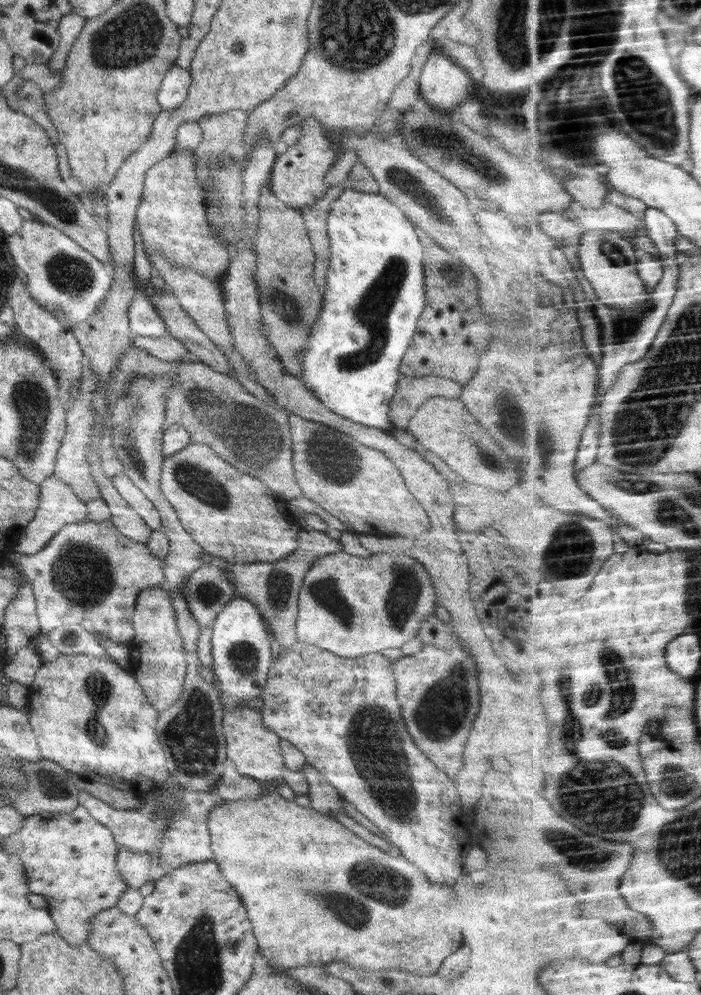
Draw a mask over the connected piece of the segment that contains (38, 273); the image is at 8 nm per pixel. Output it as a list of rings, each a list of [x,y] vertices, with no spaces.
[[[26,220],[18,232],[5,236],[5,242],[14,264],[26,274],[28,282],[24,286],[32,299],[68,330],[73,330],[76,323],[88,321],[110,289],[110,269],[50,224]]]

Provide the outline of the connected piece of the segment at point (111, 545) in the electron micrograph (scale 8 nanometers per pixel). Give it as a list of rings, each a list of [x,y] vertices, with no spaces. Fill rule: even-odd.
[[[84,519],[66,524],[41,551],[31,555],[13,552],[9,562],[30,582],[41,632],[50,633],[65,625],[76,625],[118,645],[129,644],[134,639],[133,614],[138,593],[152,586],[164,586],[166,580],[163,574],[164,561],[154,556],[147,545],[124,536],[110,519],[104,522]]]

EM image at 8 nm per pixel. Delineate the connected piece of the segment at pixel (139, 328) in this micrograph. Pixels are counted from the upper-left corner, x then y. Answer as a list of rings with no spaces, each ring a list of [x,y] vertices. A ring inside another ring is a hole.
[[[144,294],[134,296],[128,308],[128,318],[130,330],[134,335],[158,338],[168,333],[160,313]]]

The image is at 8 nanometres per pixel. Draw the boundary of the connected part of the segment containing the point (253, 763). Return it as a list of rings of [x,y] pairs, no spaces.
[[[240,706],[232,711],[223,711],[222,722],[227,758],[236,763],[236,771],[240,775],[248,775],[260,781],[282,777],[282,769],[285,768],[281,756],[282,740],[262,724],[260,712]]]

